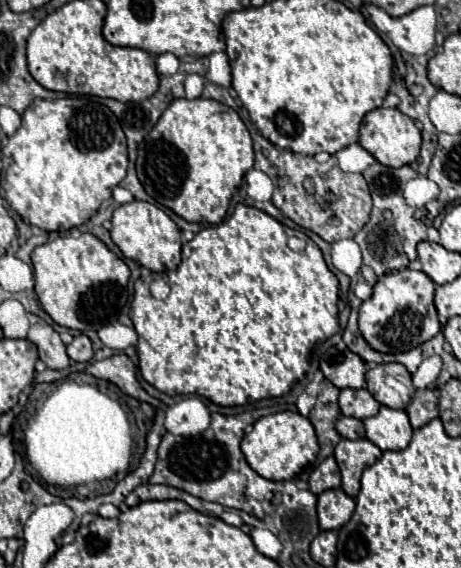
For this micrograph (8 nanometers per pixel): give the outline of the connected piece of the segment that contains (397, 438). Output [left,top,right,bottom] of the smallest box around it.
[364,406,412,452]

